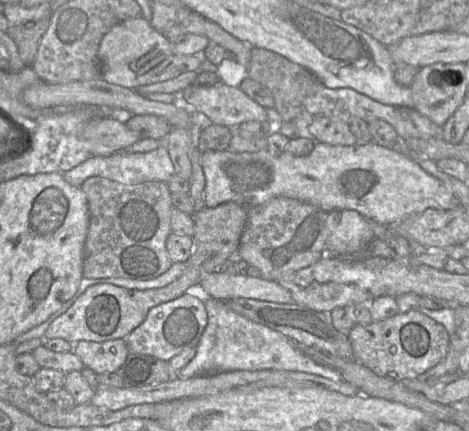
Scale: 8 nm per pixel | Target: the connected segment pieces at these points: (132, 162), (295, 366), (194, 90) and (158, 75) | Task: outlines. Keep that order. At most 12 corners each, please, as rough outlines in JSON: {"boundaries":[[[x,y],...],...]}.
{"boundaries":[[[166,145],[146,153],[91,156],[61,173],[81,187],[91,176],[126,185],[167,183],[175,169]],[[204,297],[207,326],[178,379],[284,370],[344,381],[291,339]],[[189,86],[179,99],[216,125],[268,120],[239,87]],[[142,16],[101,40],[101,77],[130,89],[195,71]]]}

